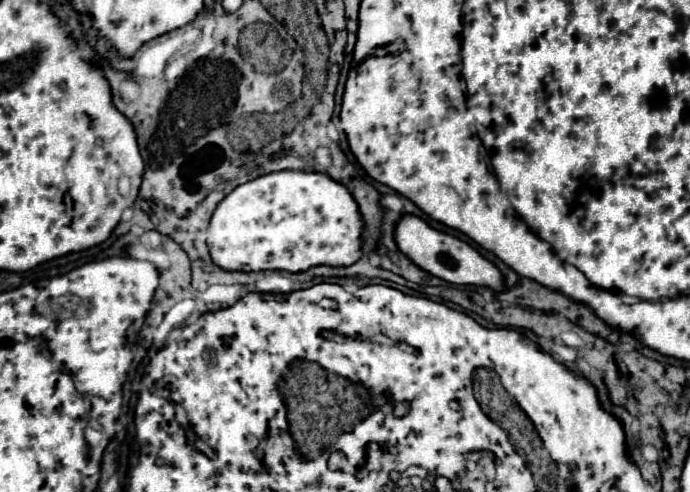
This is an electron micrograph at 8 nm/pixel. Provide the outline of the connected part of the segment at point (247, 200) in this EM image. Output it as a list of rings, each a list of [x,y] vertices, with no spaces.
[[[281,170],[237,186],[217,204],[207,228],[207,246],[213,262],[223,270],[255,272],[279,268],[303,272],[315,264],[349,266],[357,262],[361,258],[361,230],[363,222],[359,208],[343,184],[321,172]]]

